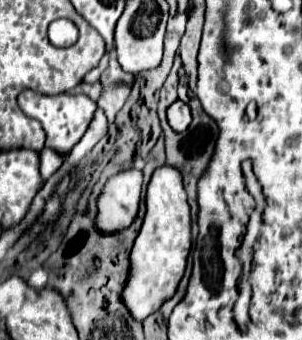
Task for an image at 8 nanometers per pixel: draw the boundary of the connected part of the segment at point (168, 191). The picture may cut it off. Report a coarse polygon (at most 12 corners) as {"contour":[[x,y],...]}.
{"contour":[[175,167],[155,169],[123,301],[143,321],[175,295],[191,207]]}

